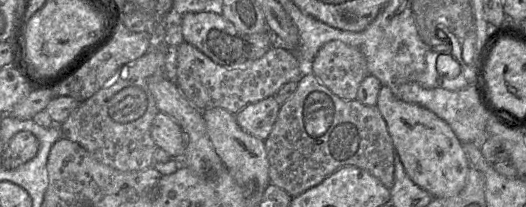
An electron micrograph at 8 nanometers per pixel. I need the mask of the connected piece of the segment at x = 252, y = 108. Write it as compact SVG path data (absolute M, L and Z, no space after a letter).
M275 96L248 104L235 114L238 125L246 133L265 141L271 133L281 105Z

